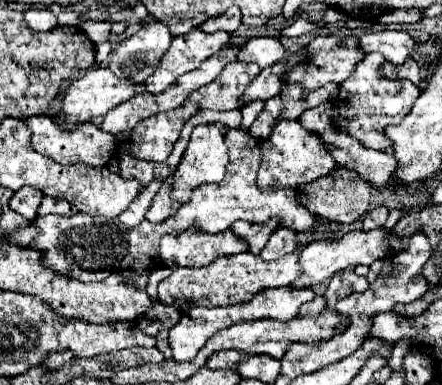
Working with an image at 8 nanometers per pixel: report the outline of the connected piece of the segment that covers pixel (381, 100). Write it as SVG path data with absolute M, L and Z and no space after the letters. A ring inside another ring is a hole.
M366 54L366 58L358 64L354 74L340 84L340 94L335 100L340 116L349 121L348 134L356 136L364 146L374 150L386 150L392 146L392 140L384 134L384 128L400 124L406 112L420 96L420 88L408 80L382 78L380 76L382 64L384 64L384 56Z

